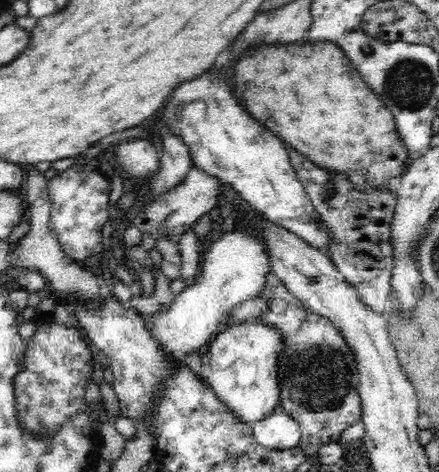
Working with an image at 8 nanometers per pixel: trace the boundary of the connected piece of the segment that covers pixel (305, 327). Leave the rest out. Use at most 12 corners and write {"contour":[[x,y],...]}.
{"contour":[[274,273],[258,316],[282,337],[279,408],[304,455],[361,420],[356,360]]}

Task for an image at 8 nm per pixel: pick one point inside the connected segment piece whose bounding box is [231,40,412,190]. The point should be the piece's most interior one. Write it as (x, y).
(307, 94)

